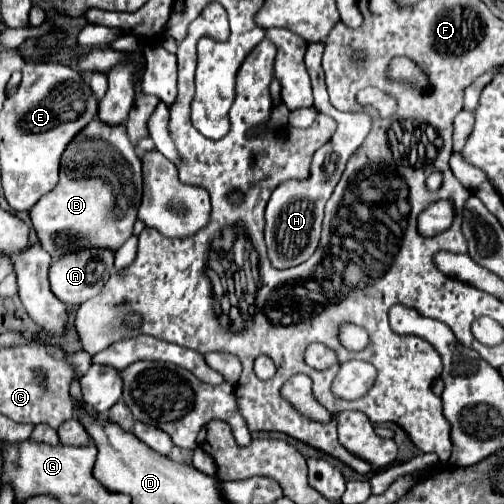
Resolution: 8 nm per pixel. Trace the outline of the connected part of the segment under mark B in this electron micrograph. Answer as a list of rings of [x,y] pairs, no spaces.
[[[91,120],[65,148],[61,156],[59,184],[45,194],[29,212],[39,244],[53,258],[87,250],[105,248],[117,252],[133,234],[141,204],[141,160],[131,146],[125,126],[105,126]]]

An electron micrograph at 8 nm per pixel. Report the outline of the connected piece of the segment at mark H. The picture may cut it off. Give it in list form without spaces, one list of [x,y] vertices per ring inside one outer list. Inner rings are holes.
[[[309,44],[307,54],[305,54],[305,64],[307,72],[311,76],[314,106],[323,114],[333,118],[337,122],[337,132],[327,144],[327,150],[317,150],[311,160],[311,174],[305,180],[291,178],[281,182],[267,204],[265,210],[265,242],[267,242],[267,252],[269,260],[275,268],[291,268],[301,262],[305,262],[319,244],[319,234],[321,234],[321,222],[323,222],[323,208],[325,202],[329,200],[335,184],[339,182],[347,158],[361,146],[363,140],[369,134],[372,119],[365,112],[344,113],[335,109],[329,100],[323,68],[321,68],[321,56],[323,56],[323,44]]]

